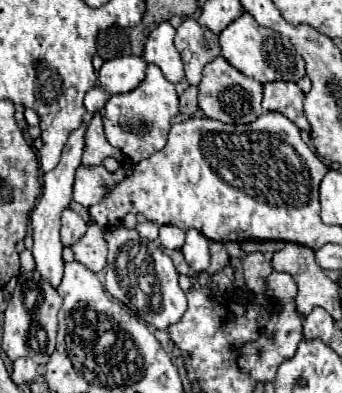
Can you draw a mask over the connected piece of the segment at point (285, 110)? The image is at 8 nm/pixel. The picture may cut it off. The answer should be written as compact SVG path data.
M290 81L266 83L262 107L266 111L278 111L278 113L286 115L300 129L310 133L310 123L304 115L304 93L296 83L290 83Z

